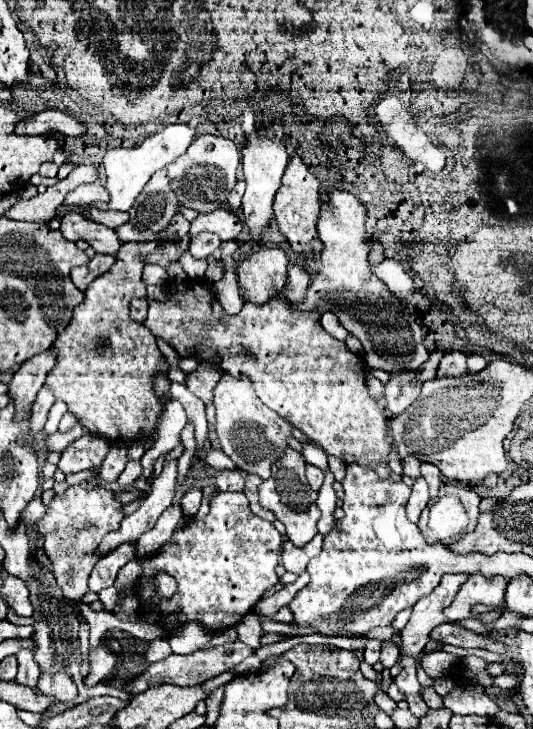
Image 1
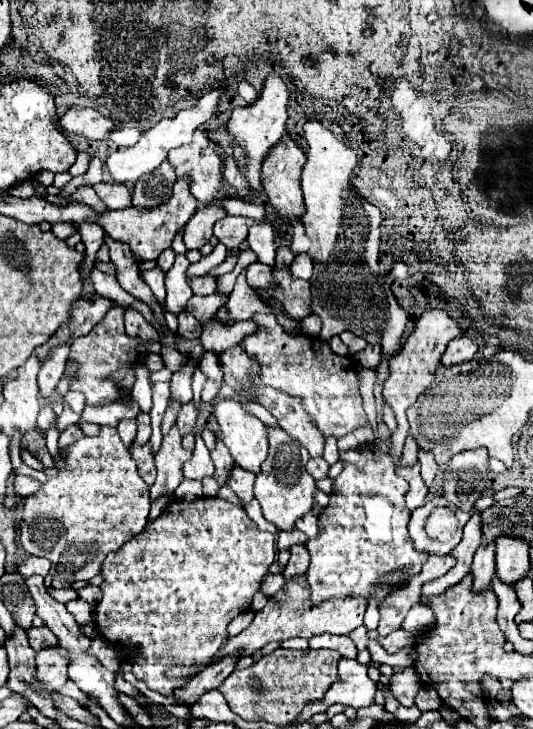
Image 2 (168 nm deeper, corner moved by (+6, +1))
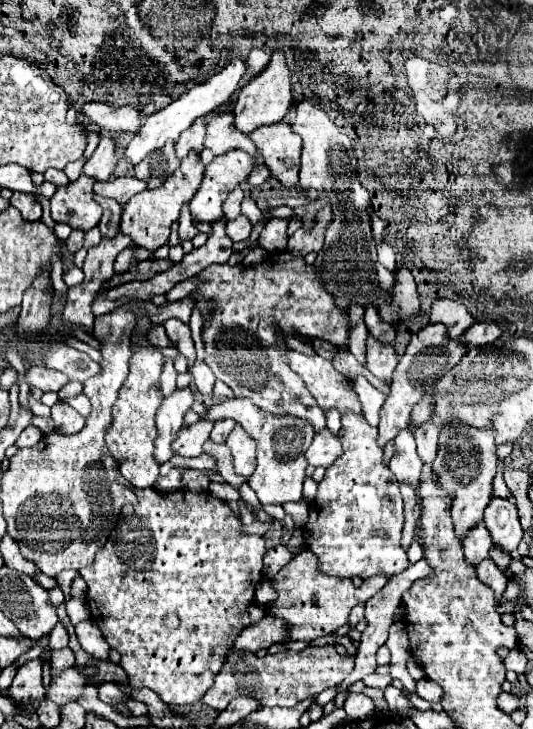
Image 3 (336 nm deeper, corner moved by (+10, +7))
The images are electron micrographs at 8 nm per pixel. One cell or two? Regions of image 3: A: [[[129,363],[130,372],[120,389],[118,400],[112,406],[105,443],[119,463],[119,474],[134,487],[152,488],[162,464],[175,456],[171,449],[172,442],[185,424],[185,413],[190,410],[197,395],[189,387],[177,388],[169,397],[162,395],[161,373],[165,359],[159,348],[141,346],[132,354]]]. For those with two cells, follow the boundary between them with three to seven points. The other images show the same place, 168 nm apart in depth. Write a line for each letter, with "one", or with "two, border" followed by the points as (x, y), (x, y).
A: two, border (165, 397), (154, 416), (158, 434), (154, 440), (153, 455), (155, 460), (161, 465)

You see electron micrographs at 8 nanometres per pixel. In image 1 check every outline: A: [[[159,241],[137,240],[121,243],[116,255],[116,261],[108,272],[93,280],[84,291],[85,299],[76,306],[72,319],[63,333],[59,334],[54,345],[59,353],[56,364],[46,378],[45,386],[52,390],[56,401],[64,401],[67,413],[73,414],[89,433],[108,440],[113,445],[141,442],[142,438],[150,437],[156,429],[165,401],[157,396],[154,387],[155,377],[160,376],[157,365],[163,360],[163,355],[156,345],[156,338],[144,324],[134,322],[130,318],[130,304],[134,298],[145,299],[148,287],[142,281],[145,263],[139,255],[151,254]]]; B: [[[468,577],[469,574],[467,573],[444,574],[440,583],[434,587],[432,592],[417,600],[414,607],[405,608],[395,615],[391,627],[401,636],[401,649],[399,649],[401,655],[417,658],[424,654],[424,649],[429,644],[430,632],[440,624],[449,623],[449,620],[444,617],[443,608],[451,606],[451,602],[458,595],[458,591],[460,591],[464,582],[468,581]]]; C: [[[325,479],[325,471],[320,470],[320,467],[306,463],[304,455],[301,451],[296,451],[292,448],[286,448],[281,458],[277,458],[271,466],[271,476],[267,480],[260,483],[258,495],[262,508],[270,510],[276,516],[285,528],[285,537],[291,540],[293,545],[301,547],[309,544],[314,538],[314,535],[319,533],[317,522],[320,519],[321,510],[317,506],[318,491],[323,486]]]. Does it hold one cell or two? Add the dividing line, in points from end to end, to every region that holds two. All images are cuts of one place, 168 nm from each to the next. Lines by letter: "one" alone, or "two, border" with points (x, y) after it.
A: one
B: two, border (412, 607), (407, 622), (398, 632)
C: two, border (307, 463), (304, 472), (306, 481), (316, 491)

